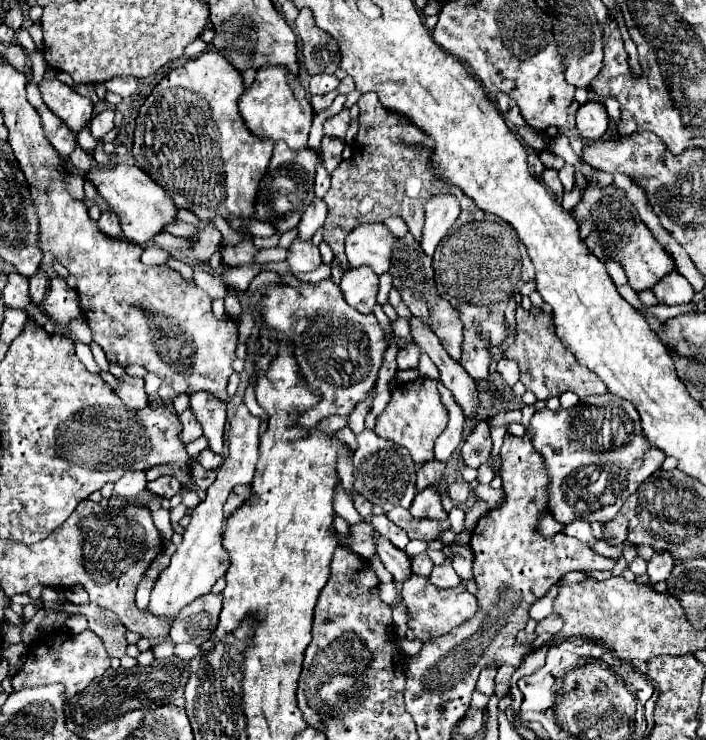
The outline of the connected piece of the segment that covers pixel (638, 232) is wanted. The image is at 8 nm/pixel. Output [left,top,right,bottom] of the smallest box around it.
[569,182,675,292]

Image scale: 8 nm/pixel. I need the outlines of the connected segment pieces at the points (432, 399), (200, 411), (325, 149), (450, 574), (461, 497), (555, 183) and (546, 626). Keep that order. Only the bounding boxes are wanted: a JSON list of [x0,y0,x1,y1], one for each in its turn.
[[375,378,449,464],[191,392,227,452],[321,136,345,174],[429,562,461,588],[449,482,472,504],[543,168,563,196],[537,614,563,634]]

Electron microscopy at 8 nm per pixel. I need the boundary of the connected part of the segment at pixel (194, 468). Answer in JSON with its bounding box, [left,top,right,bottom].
[191,460,215,490]

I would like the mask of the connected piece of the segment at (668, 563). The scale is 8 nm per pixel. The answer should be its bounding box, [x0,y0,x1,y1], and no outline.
[647,552,675,584]

